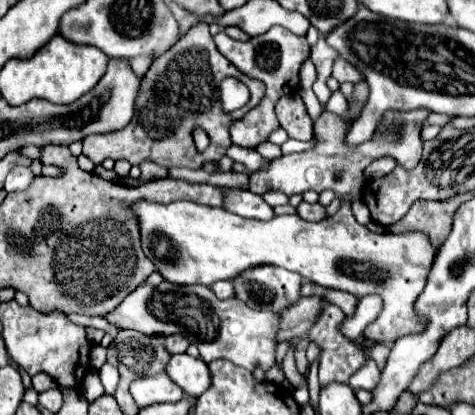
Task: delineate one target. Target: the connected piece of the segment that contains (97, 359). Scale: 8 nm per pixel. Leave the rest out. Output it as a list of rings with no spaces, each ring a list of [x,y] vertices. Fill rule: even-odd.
[[[94,344],[90,351],[90,366],[98,370],[104,362],[106,362],[106,348],[100,344]]]

